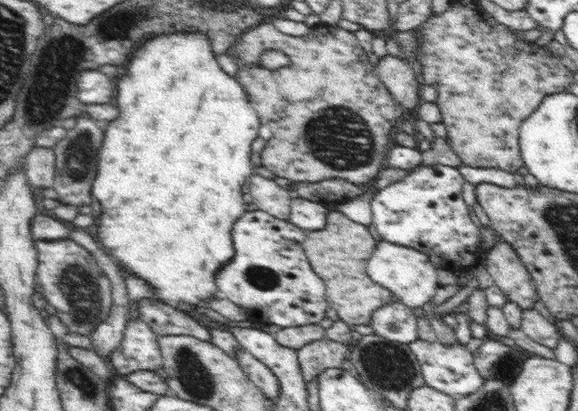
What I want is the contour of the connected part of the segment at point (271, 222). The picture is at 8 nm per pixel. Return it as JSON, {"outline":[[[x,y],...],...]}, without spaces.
{"outline":[[[261,210],[246,211],[233,224],[233,257],[223,264],[215,274],[217,293],[220,298],[228,298],[246,312],[252,310],[268,324],[281,327],[297,327],[318,324],[326,317],[328,304],[325,299],[325,284],[314,272],[305,254],[303,243],[305,230],[289,220],[280,220]]]}

